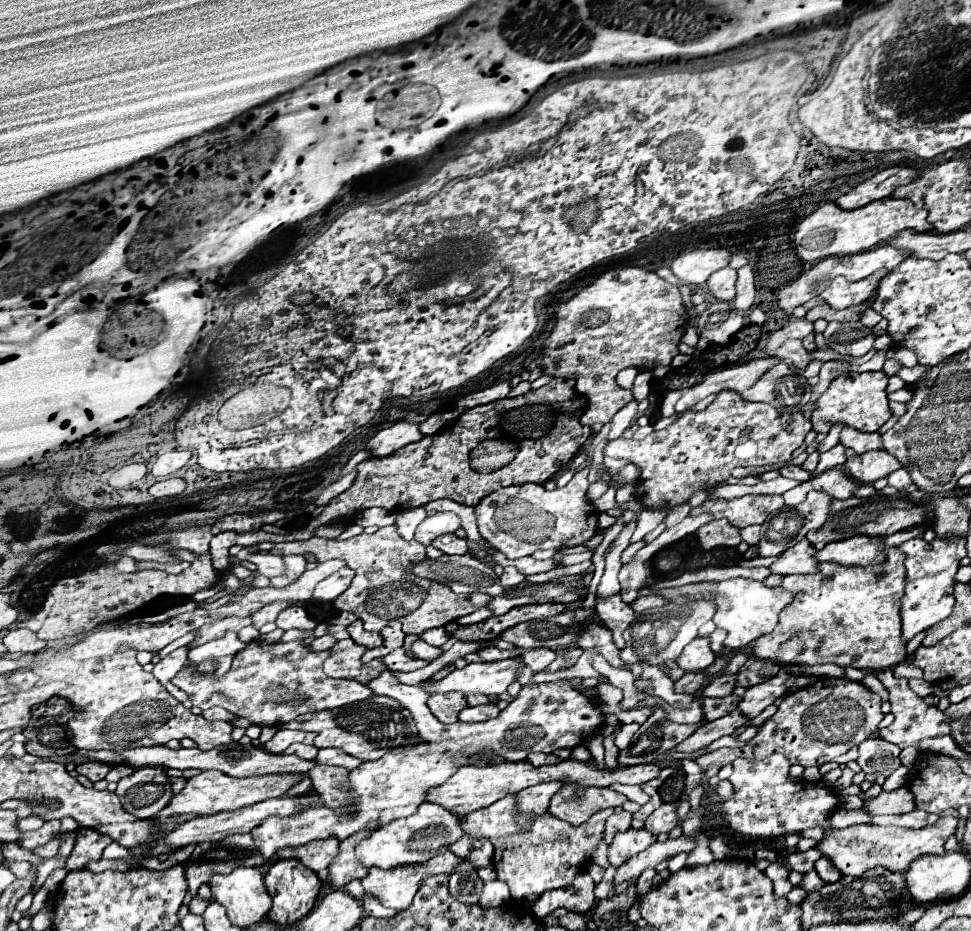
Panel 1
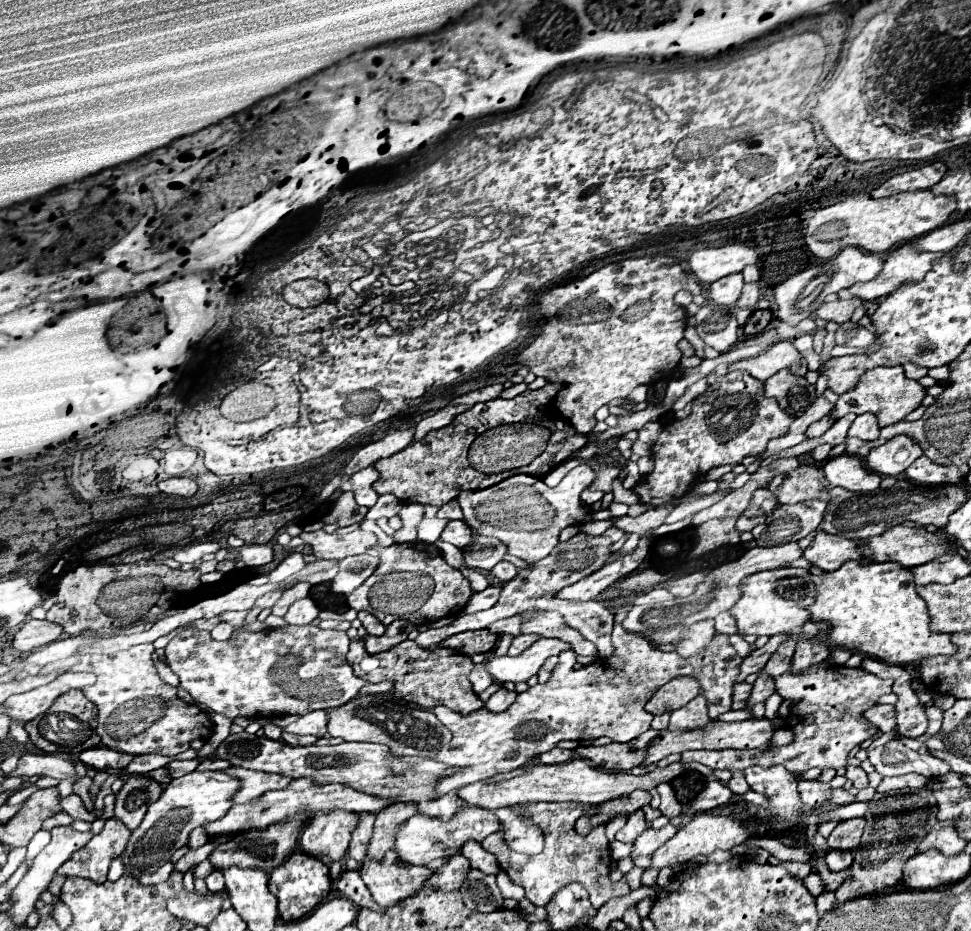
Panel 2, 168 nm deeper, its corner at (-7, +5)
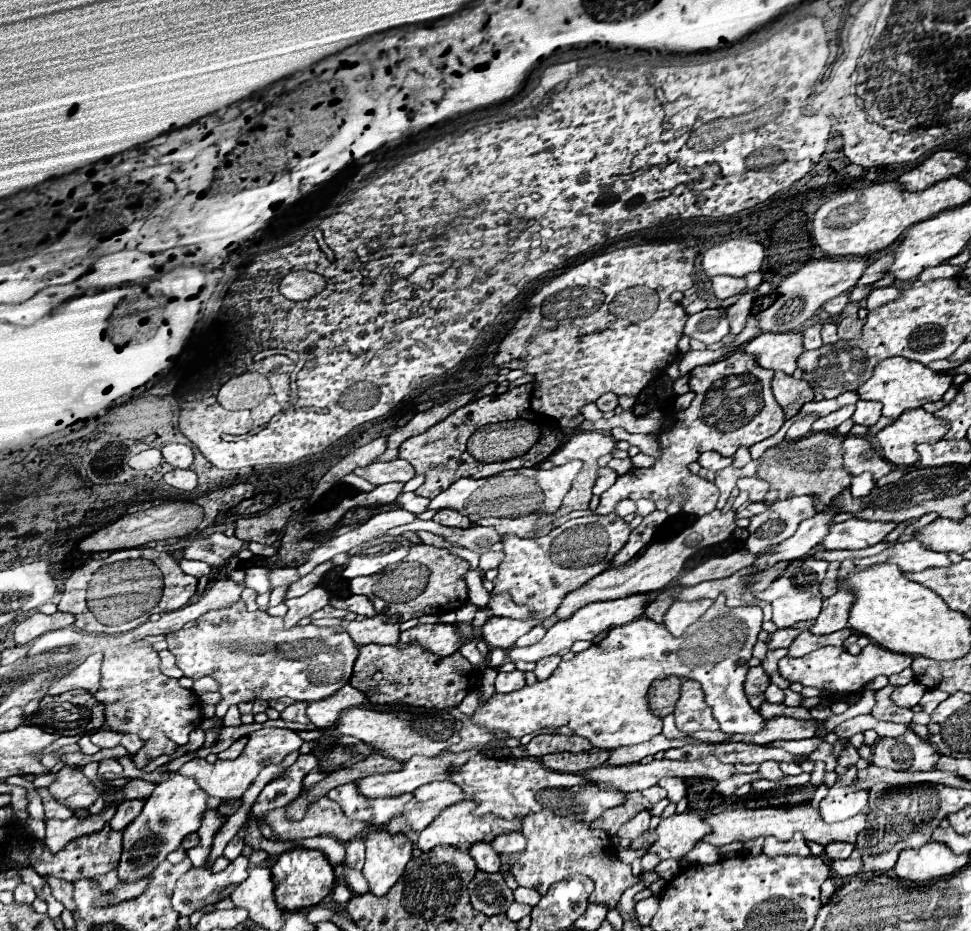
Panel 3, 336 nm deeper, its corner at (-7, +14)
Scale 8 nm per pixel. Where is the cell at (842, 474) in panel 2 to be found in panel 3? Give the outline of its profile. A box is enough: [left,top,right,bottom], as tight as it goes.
[844,435,892,479]

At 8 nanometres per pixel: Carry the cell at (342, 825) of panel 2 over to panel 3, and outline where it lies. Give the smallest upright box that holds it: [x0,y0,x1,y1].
[328,783,412,825]

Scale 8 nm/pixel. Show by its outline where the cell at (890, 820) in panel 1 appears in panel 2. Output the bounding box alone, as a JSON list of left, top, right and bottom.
[827,818,866,850]

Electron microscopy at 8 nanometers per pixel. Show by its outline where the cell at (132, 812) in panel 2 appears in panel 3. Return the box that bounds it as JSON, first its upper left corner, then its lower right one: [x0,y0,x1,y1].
[110,801,144,831]

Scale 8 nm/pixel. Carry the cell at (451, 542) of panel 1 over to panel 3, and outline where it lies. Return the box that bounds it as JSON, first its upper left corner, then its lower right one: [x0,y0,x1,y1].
[434,509,470,529]

